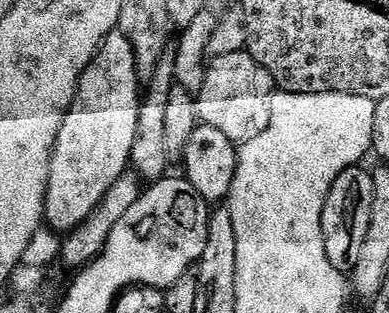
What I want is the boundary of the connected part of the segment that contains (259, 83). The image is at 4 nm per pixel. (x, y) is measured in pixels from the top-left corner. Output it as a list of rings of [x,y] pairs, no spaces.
[[[249,51],[214,56],[205,69],[205,76],[202,93],[199,91],[196,96],[201,123],[224,129],[236,138],[259,136],[270,124],[272,97],[276,92],[275,77]]]

